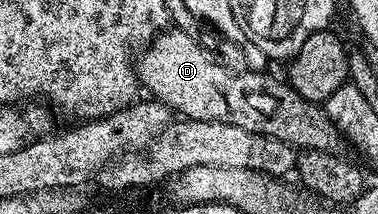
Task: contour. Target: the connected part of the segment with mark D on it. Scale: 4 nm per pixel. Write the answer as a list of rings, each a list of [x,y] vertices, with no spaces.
[[[171,27],[155,36],[151,44],[141,49],[136,60],[136,71],[141,85],[150,91],[149,95],[158,103],[166,105],[179,117],[204,122],[224,122],[228,126],[240,126],[240,130],[252,130],[256,134],[264,134],[268,138],[276,138],[290,145],[295,150],[324,150],[337,153],[340,133],[336,125],[330,121],[322,104],[313,104],[311,100],[300,98],[296,90],[290,87],[285,79],[277,80],[269,76],[269,71],[232,72],[225,63],[214,60],[215,53],[198,43],[195,36],[181,28]]]

